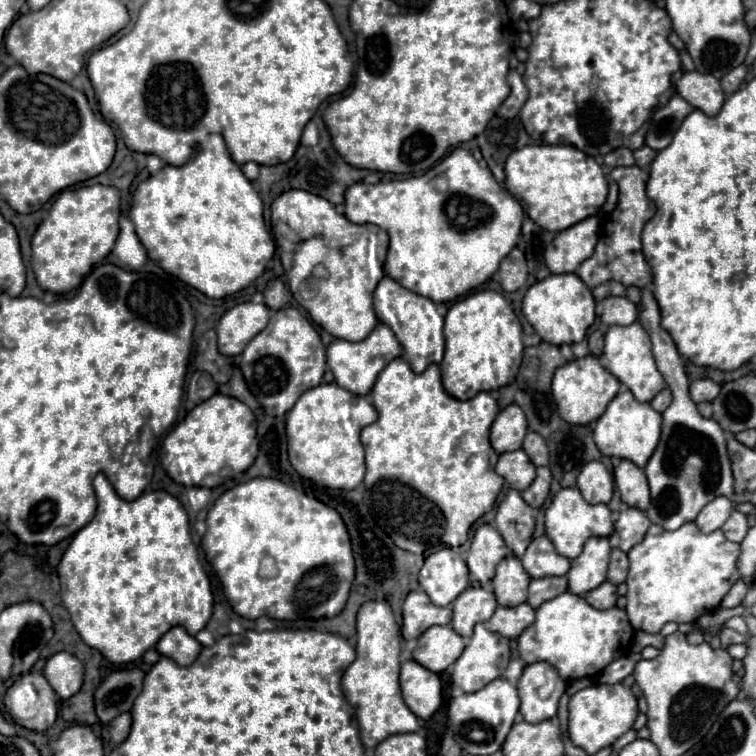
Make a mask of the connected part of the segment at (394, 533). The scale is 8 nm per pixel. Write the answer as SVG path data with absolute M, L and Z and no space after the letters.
M395 358L391 360L383 370L381 374L377 376L371 392L369 392L369 398L379 414L379 418L369 424L367 428L361 430L361 444L365 448L365 460L367 460L367 474L365 474L365 504L369 506L371 514L375 516L377 524L391 536L391 540L407 550L407 552L413 552L413 554L429 554L429 552L435 552L439 548L457 548L459 544L463 544L467 540L467 534L469 534L469 528L475 520L479 520L485 512L489 512L495 502L497 502L497 496L503 488L503 478L495 472L495 464L497 464L497 458L499 454L493 452L491 444L489 444L489 428L495 420L495 416L499 414L499 406L495 402L495 398L491 398L489 392L479 392L473 400L457 400L453 396L449 396L443 386L441 386L441 372L439 372L439 366L437 364L431 364L423 374L415 374L411 370L411 366L403 360L403 358Z

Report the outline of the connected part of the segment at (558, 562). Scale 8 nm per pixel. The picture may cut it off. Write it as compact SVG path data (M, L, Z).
M539 536L531 540L529 548L521 556L523 568L531 578L541 578L541 576L565 576L569 572L571 560L557 554L553 548L551 540L547 536Z

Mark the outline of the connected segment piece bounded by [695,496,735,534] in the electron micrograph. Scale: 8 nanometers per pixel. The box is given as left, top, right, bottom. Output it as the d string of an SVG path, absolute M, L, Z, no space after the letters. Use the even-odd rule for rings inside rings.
M717 496L715 500L711 500L711 502L699 512L695 524L697 524L697 526L701 528L701 532L705 532L705 534L715 532L715 530L719 530L719 528L725 524L725 520L731 516L733 506L735 506L735 504L733 504L729 498Z

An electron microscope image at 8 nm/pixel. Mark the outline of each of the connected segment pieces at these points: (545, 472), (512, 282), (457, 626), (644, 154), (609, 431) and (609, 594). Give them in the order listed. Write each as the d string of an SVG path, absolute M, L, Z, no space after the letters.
M537 468L537 476L533 480L533 484L521 492L523 500L535 508L543 506L547 494L549 494L549 486L551 486L551 470L545 468Z
M513 248L513 252L509 252L509 256L505 256L505 260L501 262L495 280L501 284L501 288L505 292L515 292L519 290L525 280L527 280L527 262L525 262L525 254L519 248Z
M467 588L461 592L461 596L457 596L457 600L453 600L451 626L459 636L469 638L473 634L473 626L477 622L489 620L495 608L497 600L493 592L487 592L483 588Z
M643 146L643 148L635 150L633 154L635 154L635 160L637 160L637 166L647 170L651 166L651 162L653 162L653 158L655 158L657 152L653 152L653 148L649 148L649 146Z
M625 390L619 392L605 408L605 412L599 416L595 422L595 444L605 456L617 456L617 458L627 458L633 460L639 468L643 468L653 454L653 448L657 446L661 434L661 414L653 410L649 404L637 402L635 396Z
M603 582L601 586L593 588L593 592L587 592L583 598L585 598L587 604L591 604L593 608L597 608L597 610L607 610L607 608L615 606L615 602L617 602L617 588L615 588L615 584Z

